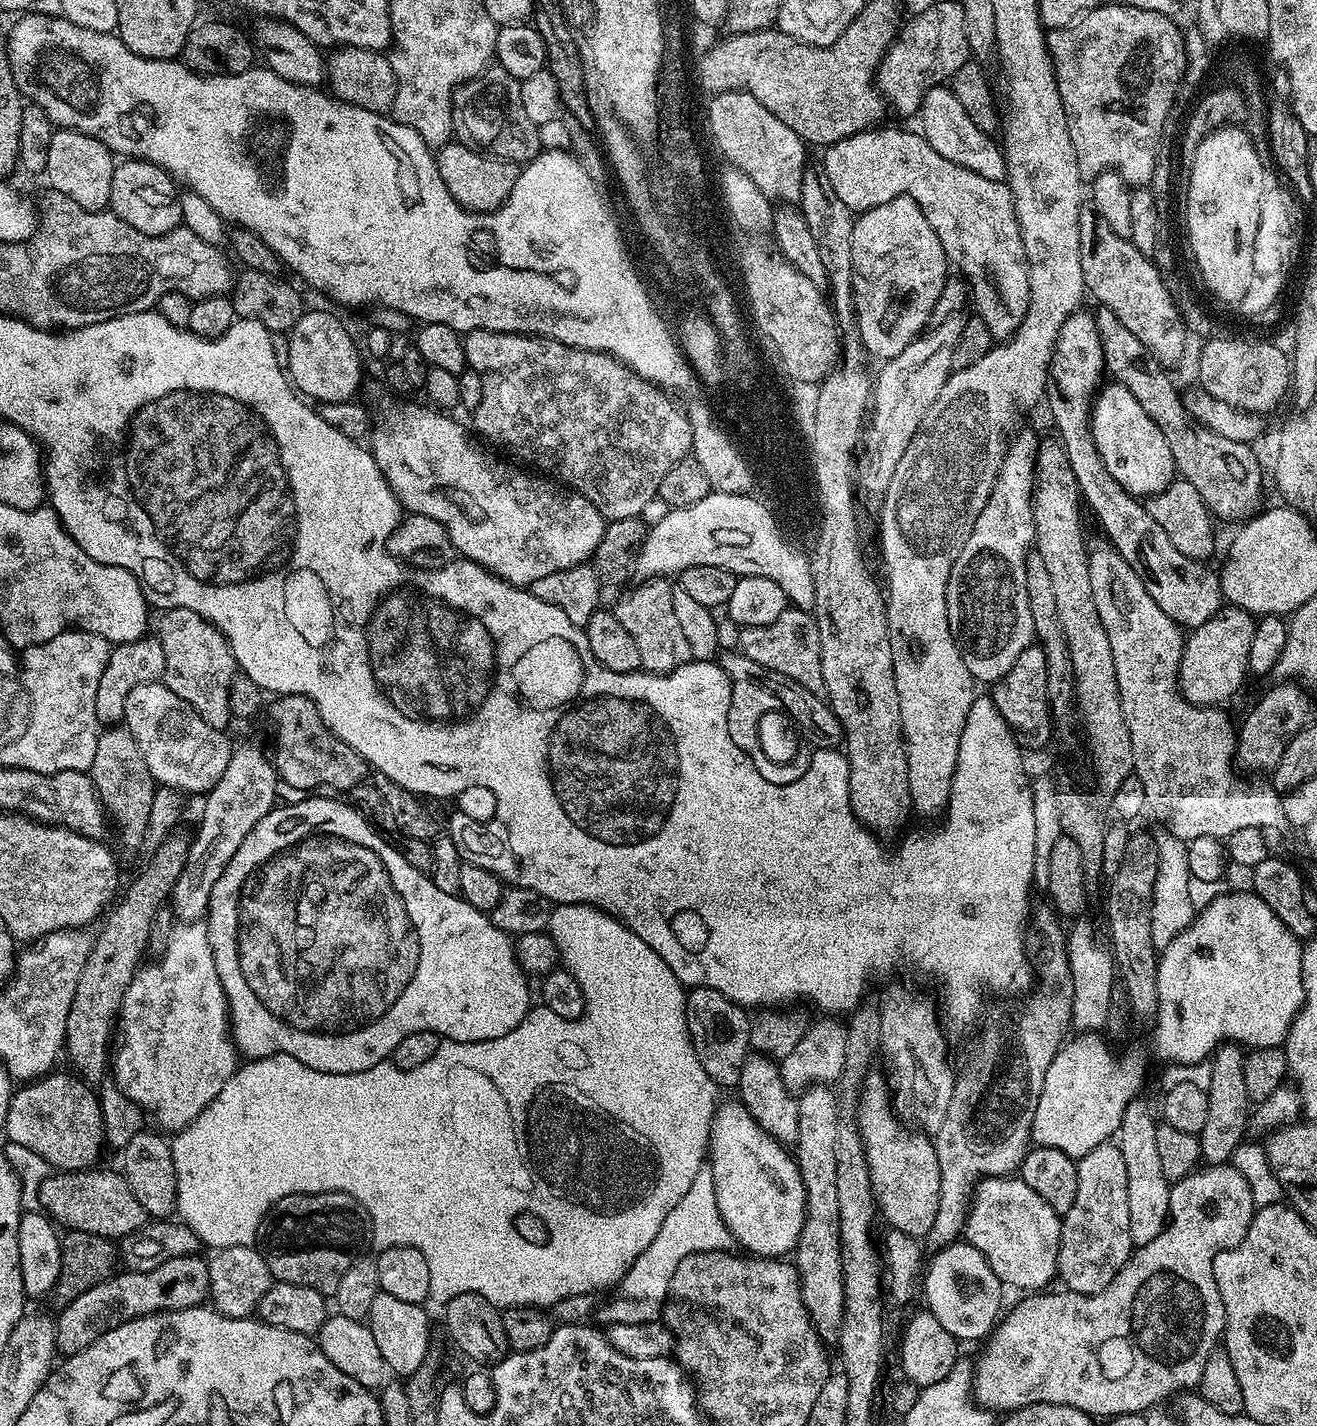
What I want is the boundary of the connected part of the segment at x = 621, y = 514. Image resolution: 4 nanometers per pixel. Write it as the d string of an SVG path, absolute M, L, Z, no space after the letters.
M479 328L467 333L463 337L468 367L472 368L482 378L482 402L474 409L476 416L476 428L492 444L501 448L501 453L507 454L513 461L527 466L540 474L547 474L555 478L561 485L567 486L571 491L578 492L597 508L605 521L616 519L636 518L641 515L644 507L651 500L657 499L660 483L670 470L692 450L692 424L688 420L688 412L680 409L671 400L667 391L661 390L657 385L648 383L641 376L637 376L632 369L621 364L607 352L587 352L581 348L571 348L562 342L552 340L548 336L525 336L523 332L491 332L485 328Z

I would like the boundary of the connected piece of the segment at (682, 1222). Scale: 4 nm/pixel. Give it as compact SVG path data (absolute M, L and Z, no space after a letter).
M711 1167L698 1170L694 1183L686 1189L686 1195L678 1201L678 1206L666 1214L666 1222L658 1230L654 1242L638 1254L638 1258L628 1268L628 1273L620 1279L611 1293L609 1304L601 1303L594 1316L600 1319L601 1325L607 1326L626 1322L650 1322L660 1320L664 1311L664 1303L668 1300L670 1282L674 1278L674 1270L678 1264L690 1254L699 1252L723 1252L733 1247L734 1241L726 1222L722 1222L722 1214L718 1214L718 1198L714 1194L714 1178Z

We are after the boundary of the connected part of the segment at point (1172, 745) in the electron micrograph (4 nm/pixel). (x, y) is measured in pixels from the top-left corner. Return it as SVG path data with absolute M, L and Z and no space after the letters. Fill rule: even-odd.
M1100 538L1087 545L1090 568L1091 591L1102 626L1110 642L1114 670L1117 674L1121 714L1125 718L1126 730L1133 744L1134 775L1142 778L1146 789L1146 809L1161 825L1163 831L1174 834L1182 841L1194 838L1226 838L1234 830L1256 828L1269 838L1279 832L1289 831L1286 814L1280 805L1281 797L1271 783L1243 784L1236 780L1234 767L1237 729L1228 721L1228 716L1216 706L1191 704L1180 694L1180 663L1184 653L1185 633L1150 598L1139 576L1118 554L1107 539Z

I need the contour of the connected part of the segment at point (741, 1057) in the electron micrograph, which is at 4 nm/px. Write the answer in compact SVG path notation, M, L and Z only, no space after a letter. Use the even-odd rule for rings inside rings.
M693 988L686 995L686 1026L690 1030L694 1054L698 1054L698 1062L702 1062L702 1070L706 1070L721 1089L735 1089L752 1046L749 1009L726 998L726 994L718 994L713 988Z

